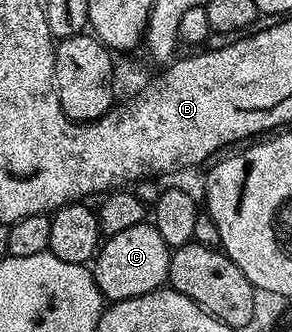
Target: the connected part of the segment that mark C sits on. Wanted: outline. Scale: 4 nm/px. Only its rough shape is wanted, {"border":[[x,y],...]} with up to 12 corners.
{"border":[[145,220],[107,235],[91,271],[121,302],[167,283],[170,247]]}

